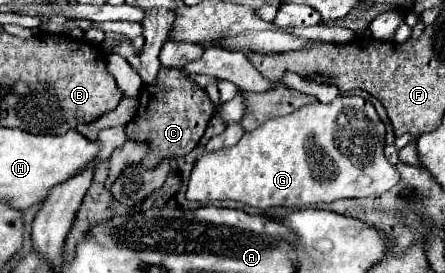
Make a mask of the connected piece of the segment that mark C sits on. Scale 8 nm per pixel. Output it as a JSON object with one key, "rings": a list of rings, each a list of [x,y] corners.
{"rings":[[[160,68],[154,84],[144,84],[140,90],[140,108],[134,120],[126,126],[126,136],[136,142],[148,144],[148,154],[140,162],[142,168],[156,168],[166,158],[188,154],[202,138],[216,108],[206,90],[188,78],[184,70]]]}

